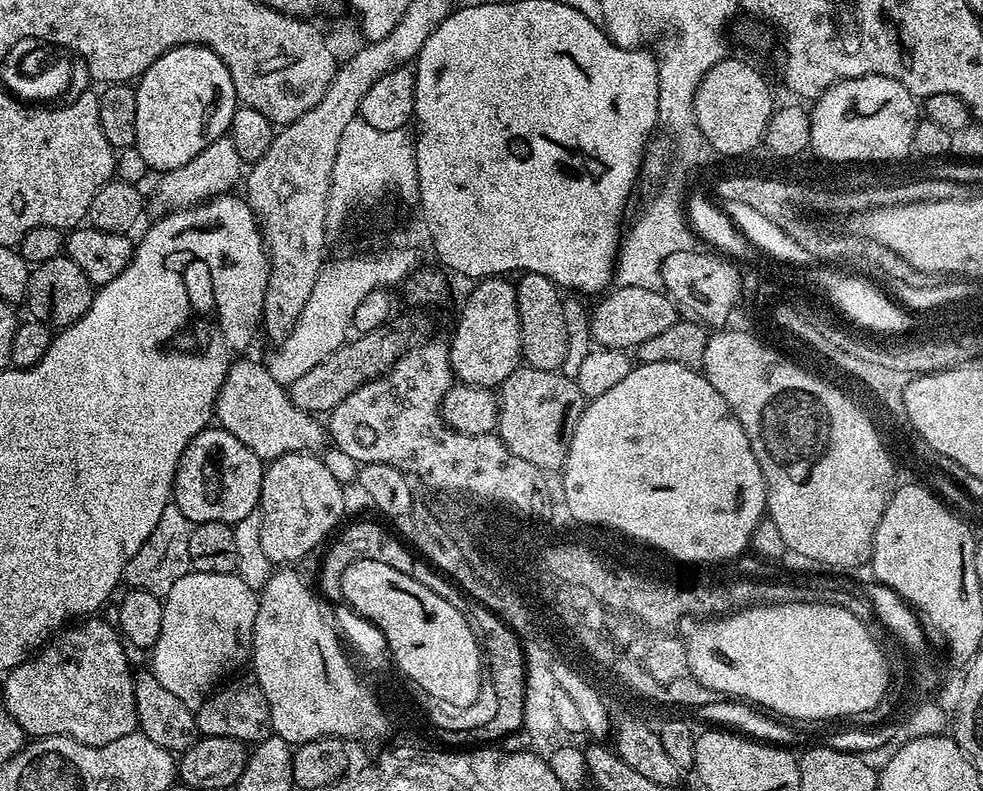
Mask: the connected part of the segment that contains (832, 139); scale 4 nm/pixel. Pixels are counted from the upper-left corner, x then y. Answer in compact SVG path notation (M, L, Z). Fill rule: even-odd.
M863 76L862 78L850 78L838 82L834 86L830 86L821 96L817 96L810 108L810 152L811 155L821 156L824 160L833 160L836 164L856 164L859 160L892 160L888 162L900 162L904 155L912 152L912 139L914 138L914 130L918 123L918 100L912 95L910 90L906 90L906 86L902 86L902 82L898 82L894 78L886 78L885 76Z

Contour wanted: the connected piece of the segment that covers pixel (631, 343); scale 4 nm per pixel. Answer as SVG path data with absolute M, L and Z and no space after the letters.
M616 286L597 300L600 301L592 312L592 336L601 348L634 350L646 342L646 338L654 338L654 334L662 334L662 330L674 326L678 319L676 301L663 290L655 292L642 290L642 286Z

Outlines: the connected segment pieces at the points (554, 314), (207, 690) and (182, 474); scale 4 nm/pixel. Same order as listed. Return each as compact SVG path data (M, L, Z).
M525 272L515 281L520 319L520 354L525 365L538 370L559 371L568 360L568 316L564 313L561 289L546 274Z
M187 572L174 586L170 586L168 595L163 597L162 634L150 650L152 664L150 670L172 691L177 698L182 698L186 706L195 709L240 663L252 655L252 635L254 618L260 609L260 598L257 589L246 586L238 574Z
M203 428L184 447L172 483L172 500L193 525L222 522L235 526L242 518L246 518L246 514L257 511L265 467L265 461L260 460L250 446L242 446L242 442L238 442L238 438L234 438L234 434L225 428Z

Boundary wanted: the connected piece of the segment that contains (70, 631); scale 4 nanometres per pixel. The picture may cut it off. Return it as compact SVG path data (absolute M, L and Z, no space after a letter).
M84 618L57 631L39 651L3 677L2 703L10 718L14 718L14 722L18 722L20 729L29 737L65 736L86 746L106 746L137 731L134 668L128 665L129 649L111 623L108 625L106 621L96 619L100 618Z

